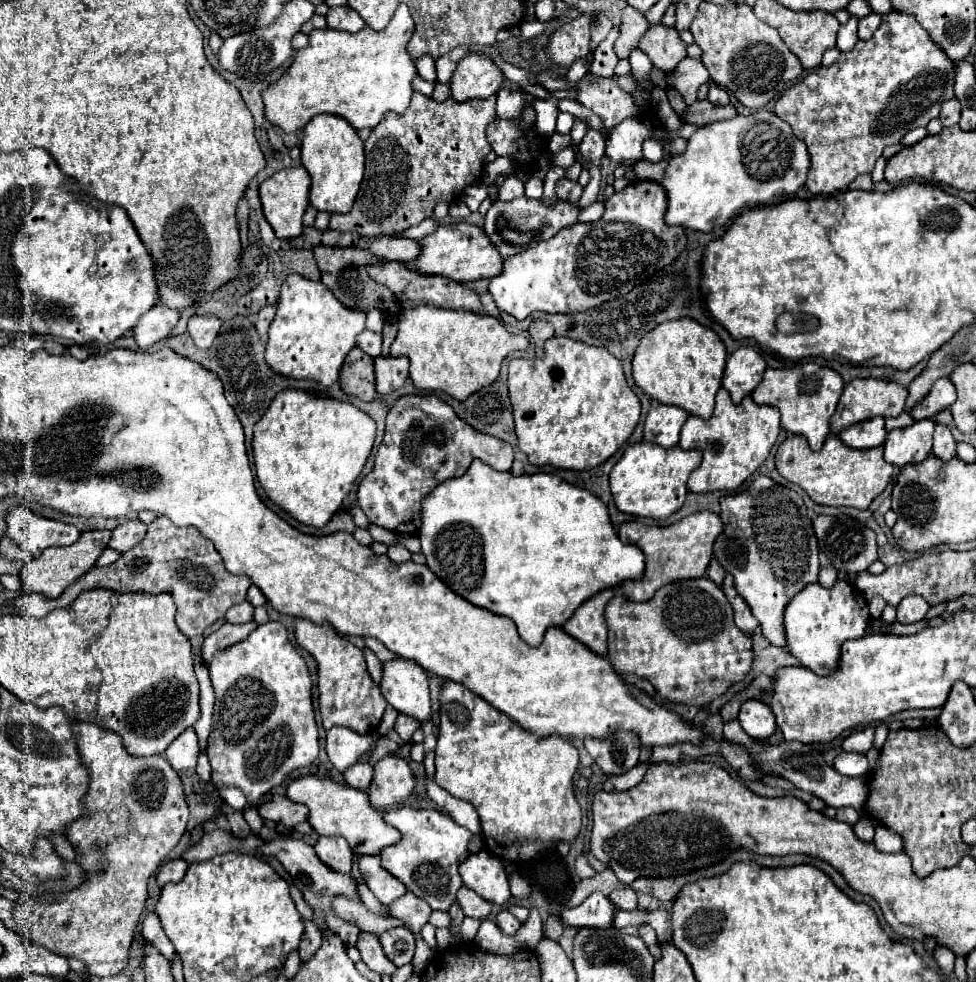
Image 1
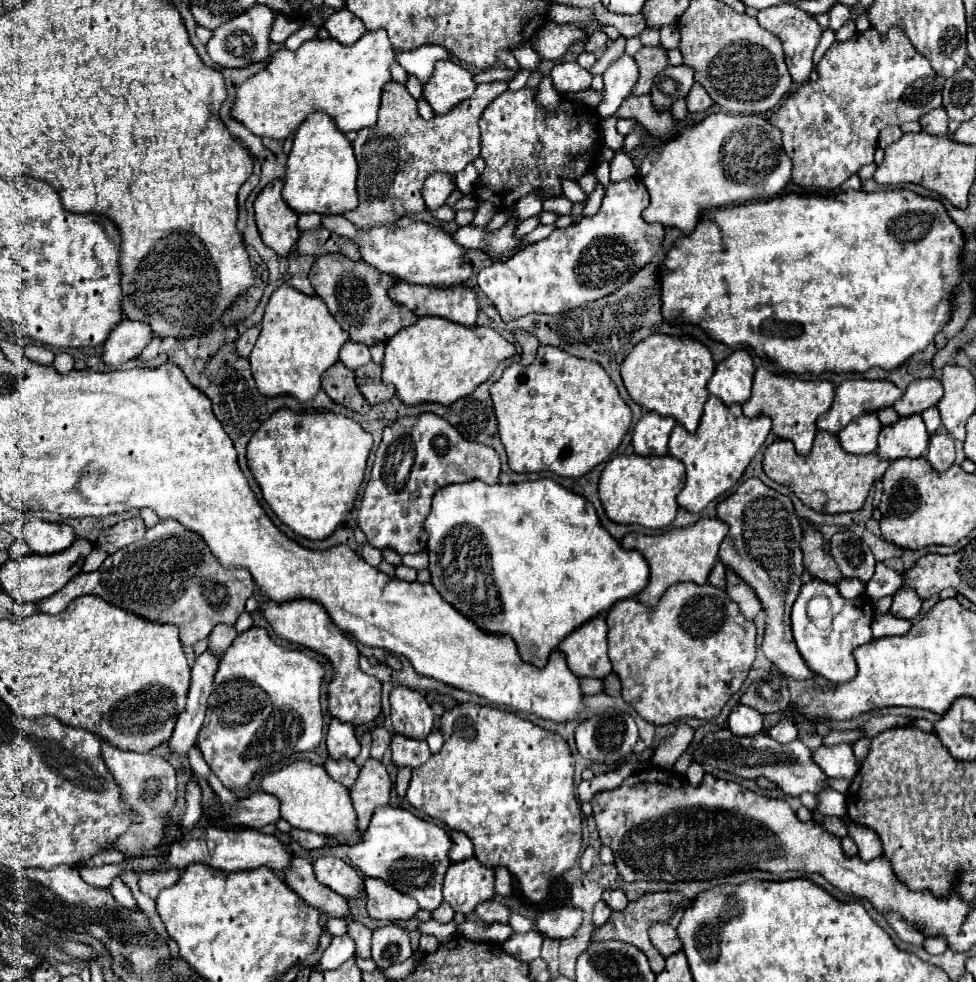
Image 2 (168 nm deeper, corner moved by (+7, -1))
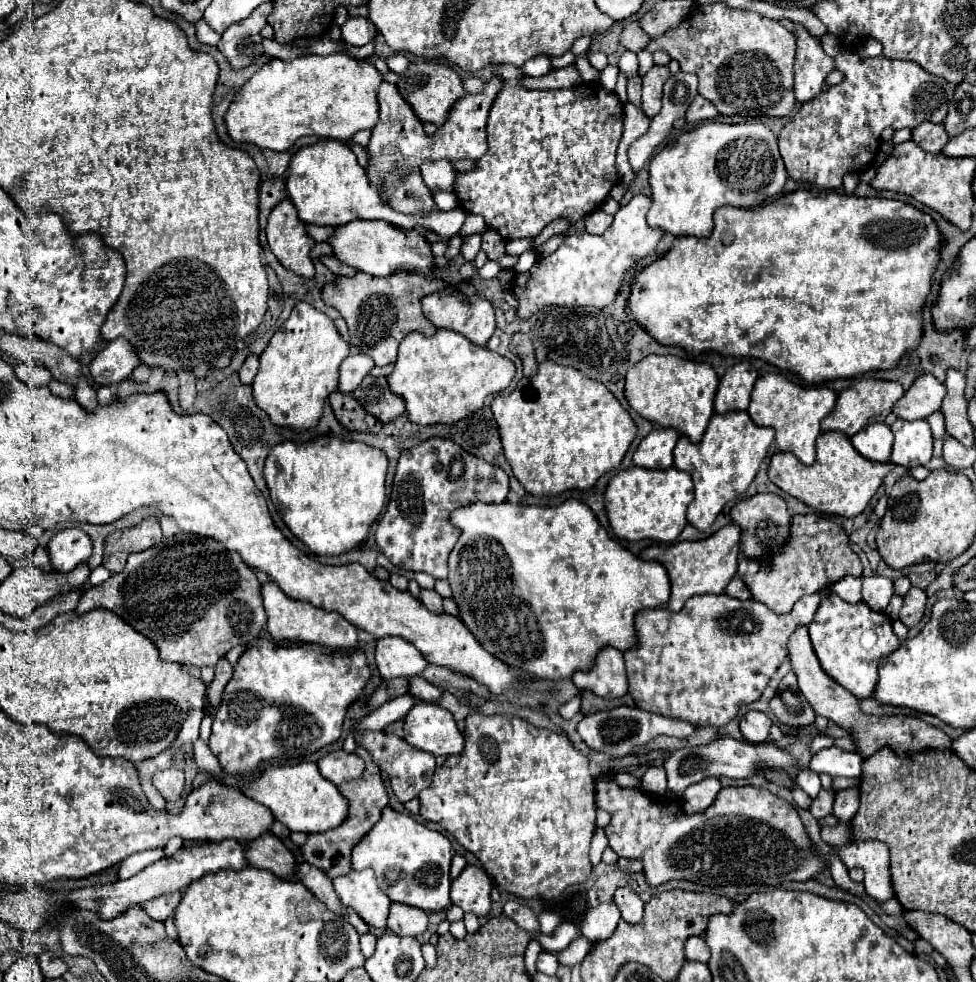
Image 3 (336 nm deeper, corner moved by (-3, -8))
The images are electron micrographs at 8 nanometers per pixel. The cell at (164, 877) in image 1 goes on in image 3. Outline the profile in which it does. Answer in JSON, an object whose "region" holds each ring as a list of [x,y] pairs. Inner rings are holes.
{"region":[[[174,891],[174,893],[162,895],[162,897],[154,897],[154,901],[146,901],[144,911],[150,913],[150,917],[156,919],[156,921],[166,921],[168,917],[174,915],[180,897],[182,897],[180,891]]]}

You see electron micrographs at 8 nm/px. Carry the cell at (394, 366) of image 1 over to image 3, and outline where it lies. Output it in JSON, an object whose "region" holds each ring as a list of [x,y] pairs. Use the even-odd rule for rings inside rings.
{"region":[[[366,375],[354,395],[360,405],[382,423],[388,423],[406,411],[402,397],[390,391],[386,377]]]}

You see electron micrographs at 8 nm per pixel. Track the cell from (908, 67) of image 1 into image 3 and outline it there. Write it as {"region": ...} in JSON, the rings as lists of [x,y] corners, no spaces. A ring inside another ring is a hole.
{"region":[[[842,49],[834,57],[834,67],[844,75],[842,83],[830,87],[828,91],[822,91],[820,95],[804,103],[800,111],[780,131],[780,153],[784,157],[788,175],[794,181],[810,183],[822,189],[838,189],[842,187],[842,179],[846,173],[862,173],[866,167],[870,167],[870,163],[880,151],[880,133],[886,127],[914,129],[924,121],[942,123],[948,113],[950,97],[956,89],[956,85],[946,83],[946,79],[926,73],[918,63],[890,61],[884,55],[878,55],[874,59],[862,59],[856,51]]]}

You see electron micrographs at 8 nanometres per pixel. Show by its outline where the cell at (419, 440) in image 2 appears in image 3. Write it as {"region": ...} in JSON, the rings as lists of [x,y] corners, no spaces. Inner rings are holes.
{"region":[[[430,437],[402,451],[392,481],[390,501],[374,535],[376,543],[394,567],[404,571],[426,571],[432,577],[444,579],[448,575],[448,553],[460,535],[460,531],[448,523],[450,513],[474,501],[502,503],[508,491],[508,475],[498,465],[466,453],[450,439]]]}

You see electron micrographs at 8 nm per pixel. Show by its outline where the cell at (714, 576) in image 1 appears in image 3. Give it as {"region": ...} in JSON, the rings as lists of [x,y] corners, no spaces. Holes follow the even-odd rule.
{"region":[[[738,575],[732,577],[732,581],[728,583],[728,587],[726,587],[724,593],[730,595],[730,597],[736,597],[736,599],[750,599],[750,591],[746,589],[744,581]]]}

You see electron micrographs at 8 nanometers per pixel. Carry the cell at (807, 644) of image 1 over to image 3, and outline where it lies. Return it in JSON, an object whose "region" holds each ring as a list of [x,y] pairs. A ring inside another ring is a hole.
{"region":[[[830,589],[822,595],[822,605],[816,609],[814,619],[808,625],[808,633],[822,669],[858,699],[874,693],[878,681],[878,659],[900,647],[900,641],[892,633],[892,621],[888,615],[872,611],[866,603],[850,605]]]}

